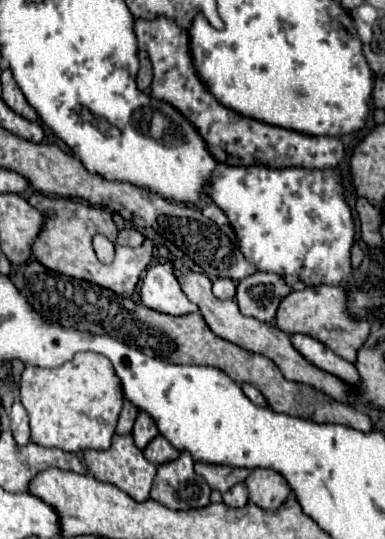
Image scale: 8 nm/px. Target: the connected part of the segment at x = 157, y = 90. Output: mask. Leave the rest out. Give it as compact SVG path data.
M156 16L154 20L136 20L138 48L146 50L154 66L154 82L150 94L156 100L174 106L202 136L208 152L222 164L250 166L262 164L270 168L304 166L304 168L334 168L344 158L344 148L340 138L330 136L304 136L292 130L270 126L252 118L244 118L234 110L224 108L200 82L192 58L188 32L166 16Z

